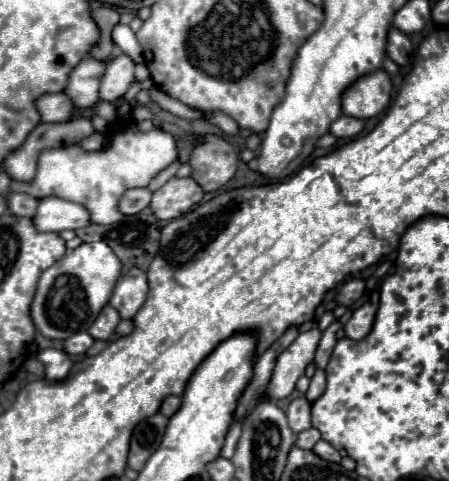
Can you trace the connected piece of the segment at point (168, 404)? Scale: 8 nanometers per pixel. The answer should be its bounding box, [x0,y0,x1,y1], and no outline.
[160,396,180,418]

